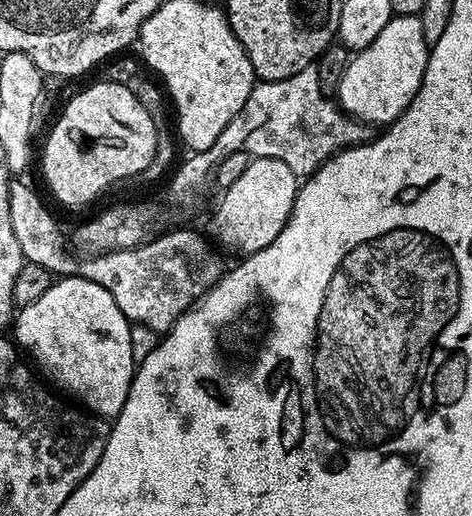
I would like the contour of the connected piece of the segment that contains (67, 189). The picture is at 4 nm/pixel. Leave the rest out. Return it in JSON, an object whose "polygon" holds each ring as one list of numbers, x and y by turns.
{"polygon":[[126,82,95,83,77,92,64,105,55,128,47,135,47,144,43,147,43,175,47,178,47,187,65,206,79,207,122,179,142,176,149,161,153,161,159,136,153,125,153,117,145,113,145,105,133,97]]}

